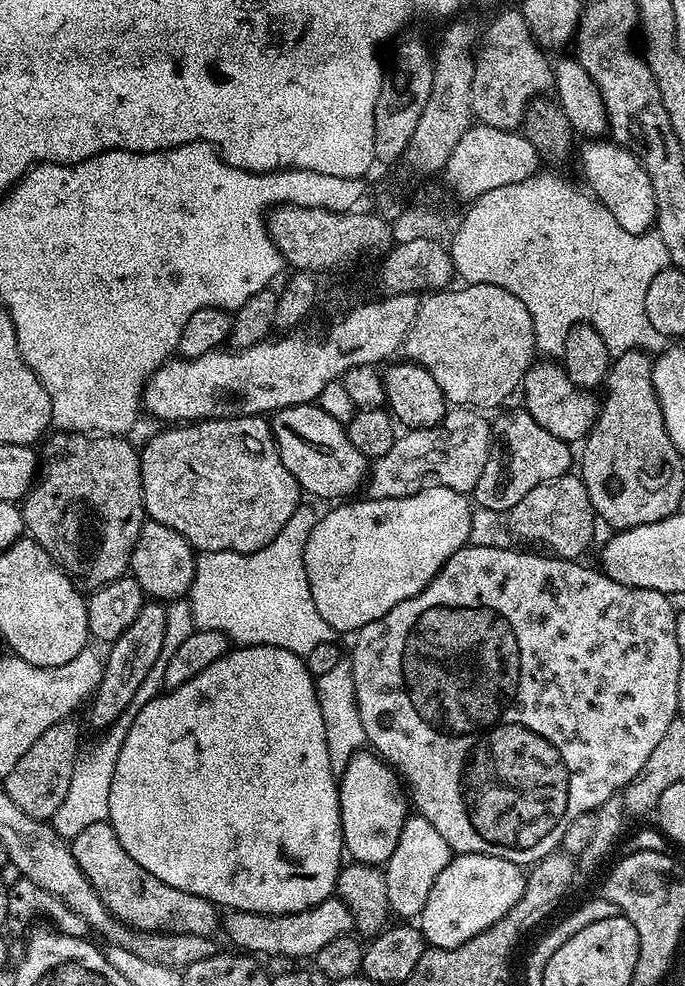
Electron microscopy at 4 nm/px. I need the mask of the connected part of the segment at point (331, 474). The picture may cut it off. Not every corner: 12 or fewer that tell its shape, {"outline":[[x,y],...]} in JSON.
{"outline":[[319,403],[282,408],[272,437],[307,495],[351,497],[370,471]]}

